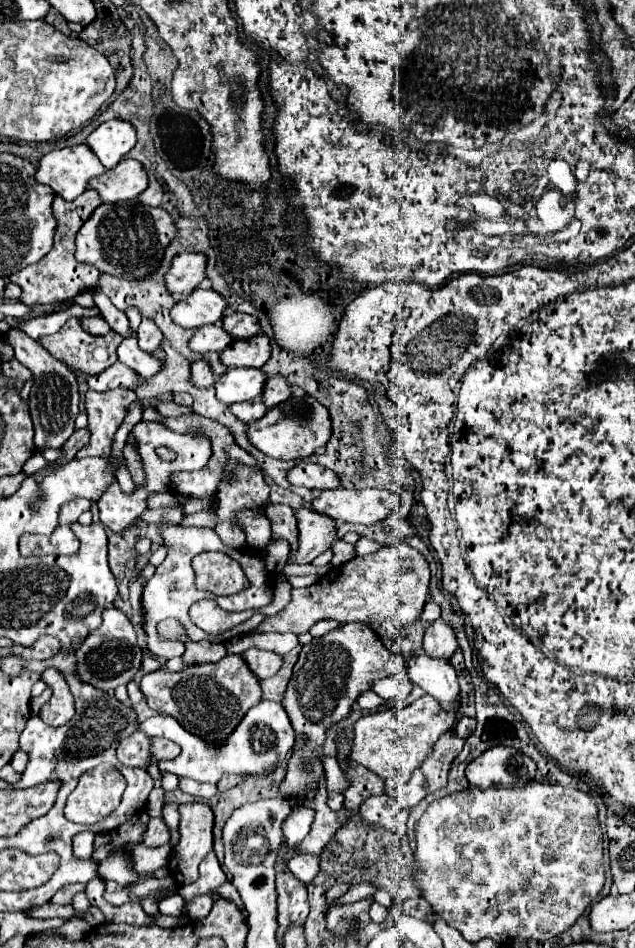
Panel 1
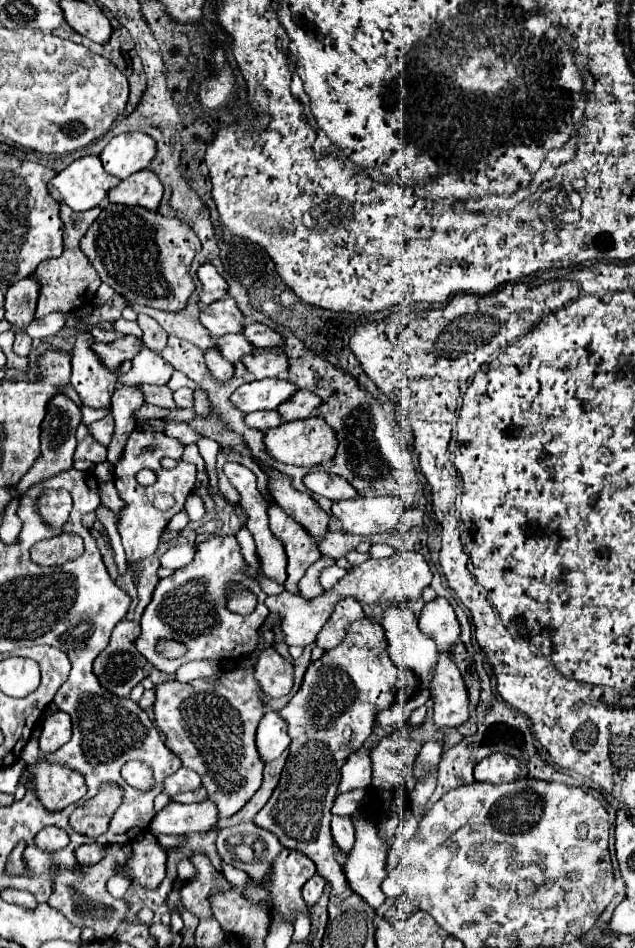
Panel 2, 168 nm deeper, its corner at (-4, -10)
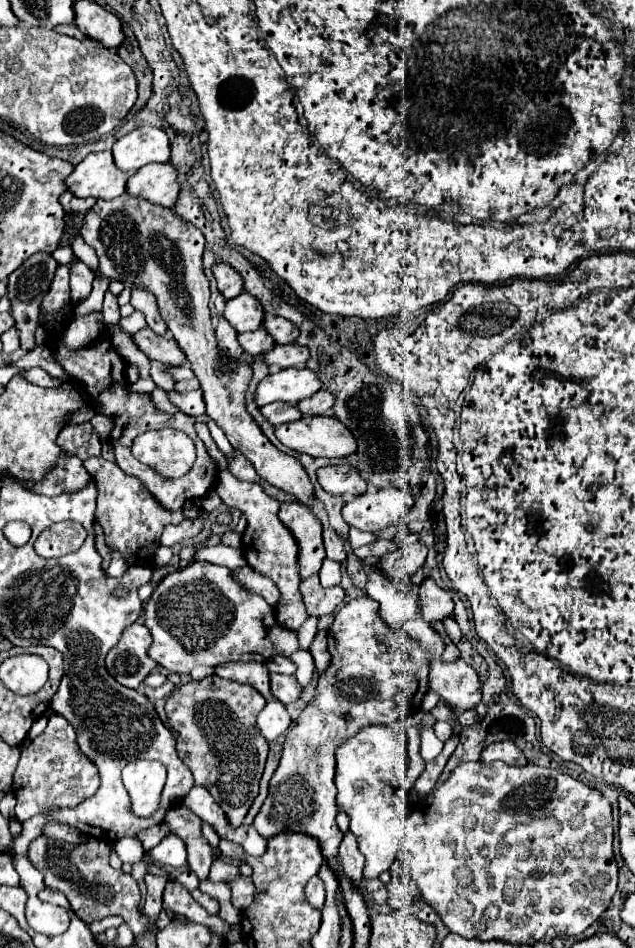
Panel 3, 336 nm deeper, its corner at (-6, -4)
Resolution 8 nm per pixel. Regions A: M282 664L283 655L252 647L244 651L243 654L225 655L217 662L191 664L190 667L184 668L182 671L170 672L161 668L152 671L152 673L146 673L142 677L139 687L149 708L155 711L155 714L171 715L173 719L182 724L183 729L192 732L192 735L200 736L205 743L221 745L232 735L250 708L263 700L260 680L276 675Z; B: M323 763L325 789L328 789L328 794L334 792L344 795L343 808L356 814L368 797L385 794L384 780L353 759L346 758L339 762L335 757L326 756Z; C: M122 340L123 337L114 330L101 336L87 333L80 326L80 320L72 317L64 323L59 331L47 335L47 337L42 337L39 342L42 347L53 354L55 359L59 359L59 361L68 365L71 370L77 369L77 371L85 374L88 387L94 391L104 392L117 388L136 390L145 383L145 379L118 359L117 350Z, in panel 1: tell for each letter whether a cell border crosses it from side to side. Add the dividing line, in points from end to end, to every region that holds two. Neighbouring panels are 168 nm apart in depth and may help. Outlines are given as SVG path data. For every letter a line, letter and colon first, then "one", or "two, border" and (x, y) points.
A: two, border (243, 654), (243, 659), (247, 666), (259, 680)
B: two, border (340, 762), (339, 766), (349, 782), (343, 794)
C: two, border (118, 360), (97, 374), (87, 376)

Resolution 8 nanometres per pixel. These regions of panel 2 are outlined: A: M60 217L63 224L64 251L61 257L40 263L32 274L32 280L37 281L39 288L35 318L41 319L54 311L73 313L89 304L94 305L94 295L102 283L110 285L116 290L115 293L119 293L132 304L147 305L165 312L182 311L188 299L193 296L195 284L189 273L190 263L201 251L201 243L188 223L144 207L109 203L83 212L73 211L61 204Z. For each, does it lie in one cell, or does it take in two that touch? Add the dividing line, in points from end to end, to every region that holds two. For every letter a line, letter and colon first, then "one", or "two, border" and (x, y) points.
A: two, border (102, 206), (99, 214), (79, 241), (79, 247), (103, 282)

